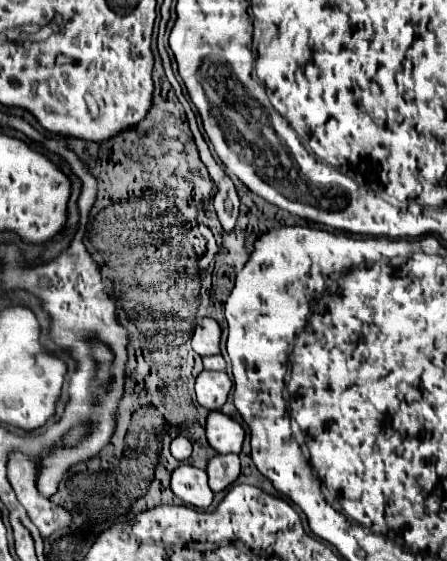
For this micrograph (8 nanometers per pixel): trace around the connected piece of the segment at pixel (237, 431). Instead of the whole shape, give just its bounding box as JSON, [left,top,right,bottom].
[206,411,244,453]

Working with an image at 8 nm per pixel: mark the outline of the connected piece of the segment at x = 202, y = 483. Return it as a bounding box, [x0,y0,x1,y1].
[170,465,214,509]

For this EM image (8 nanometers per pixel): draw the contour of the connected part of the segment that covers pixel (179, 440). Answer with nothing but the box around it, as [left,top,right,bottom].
[170,435,192,461]

